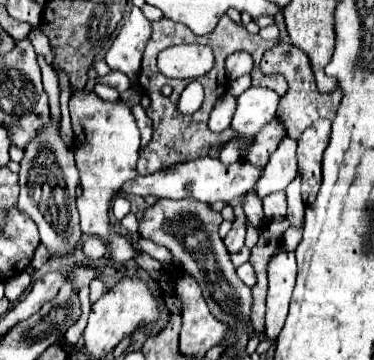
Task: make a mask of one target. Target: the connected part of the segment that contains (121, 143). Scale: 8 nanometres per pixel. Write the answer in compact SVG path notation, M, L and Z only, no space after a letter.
M85 90L75 92L69 100L69 112L75 134L73 144L75 164L79 168L83 188L83 196L77 198L77 209L81 214L81 230L83 234L105 238L111 246L113 260L127 262L135 256L135 250L129 240L119 240L119 234L111 230L109 204L111 198L119 192L121 184L137 176L135 164L139 158L139 128L135 124L131 108L123 100L117 100L117 104L109 104L107 100L101 100L95 92Z

